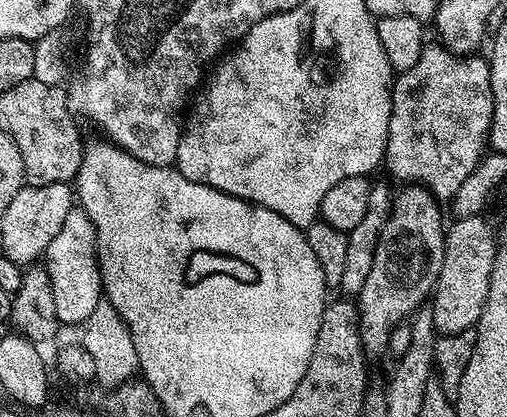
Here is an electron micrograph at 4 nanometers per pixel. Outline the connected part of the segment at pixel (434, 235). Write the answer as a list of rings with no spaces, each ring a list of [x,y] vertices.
[[[417,183],[407,184],[399,188],[393,198],[390,217],[382,231],[379,242],[376,243],[376,251],[372,260],[372,271],[368,279],[356,294],[358,307],[358,326],[362,332],[362,346],[367,354],[386,353],[390,347],[390,336],[397,325],[403,324],[413,317],[416,310],[427,304],[428,298],[433,294],[440,279],[440,267],[444,267],[444,255],[446,254],[446,229],[442,225],[442,209],[437,197],[426,188]]]

